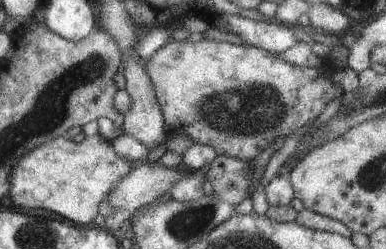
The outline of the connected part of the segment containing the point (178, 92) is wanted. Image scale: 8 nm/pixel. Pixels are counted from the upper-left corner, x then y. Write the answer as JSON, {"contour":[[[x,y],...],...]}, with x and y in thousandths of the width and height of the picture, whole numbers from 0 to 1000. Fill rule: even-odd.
{"contour":[[[531,157],[513,161],[503,173],[469,165],[435,165],[407,193],[376,237],[370,273],[378,281],[381,305],[389,313],[391,337],[402,357],[402,394],[412,414],[422,486],[438,502],[438,542],[482,542],[487,558],[497,558],[503,578],[534,578],[554,598],[560,618],[588,622],[598,635],[645,651],[658,639],[676,606],[684,606],[699,574],[707,574],[715,550],[736,550],[751,542],[767,518],[777,518],[782,502],[793,502],[801,486],[813,486],[829,450],[839,438],[850,406],[860,406],[865,390],[878,390],[891,369],[870,337],[860,337],[845,317],[834,269],[772,269],[733,241],[723,241],[702,209],[658,185],[632,185],[627,177],[596,177],[593,169],[539,165]]]}

